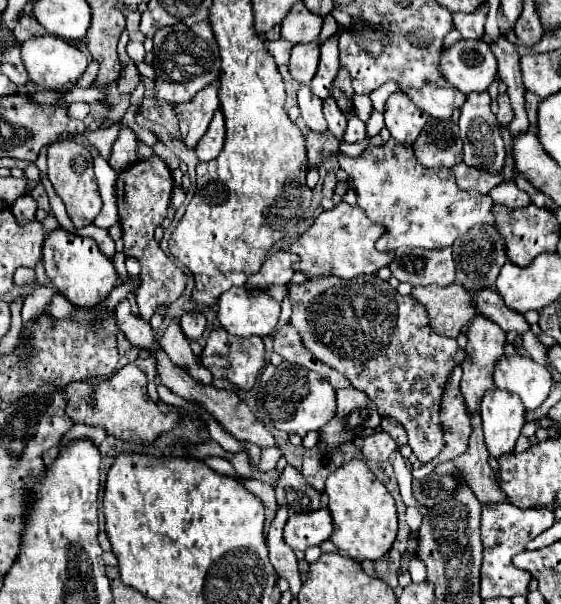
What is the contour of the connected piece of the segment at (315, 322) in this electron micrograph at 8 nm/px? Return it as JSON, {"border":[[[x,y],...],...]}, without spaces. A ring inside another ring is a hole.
{"border":[[[361,274],[359,278],[353,278],[353,280],[345,280],[345,278],[335,278],[335,276],[329,276],[329,278],[311,278],[303,284],[291,284],[289,286],[289,300],[293,304],[293,314],[291,314],[291,324],[293,328],[299,332],[301,340],[303,340],[303,346],[321,362],[325,362],[327,366],[339,370],[341,374],[345,374],[349,380],[351,380],[351,386],[365,392],[371,402],[375,402],[375,408],[379,410],[379,416],[389,416],[389,418],[395,418],[401,422],[401,426],[407,430],[407,436],[409,436],[409,446],[413,450],[413,454],[421,460],[421,462],[429,462],[433,460],[435,456],[439,456],[439,452],[443,450],[443,428],[439,424],[439,406],[441,406],[441,394],[443,394],[443,388],[445,388],[445,382],[449,378],[449,374],[453,372],[453,368],[457,364],[463,362],[463,356],[465,352],[457,346],[455,340],[447,338],[447,336],[439,336],[431,330],[429,326],[429,318],[427,318],[427,312],[425,308],[415,302],[411,296],[399,296],[399,292],[395,288],[389,286],[389,282],[381,280],[377,274]]]}

